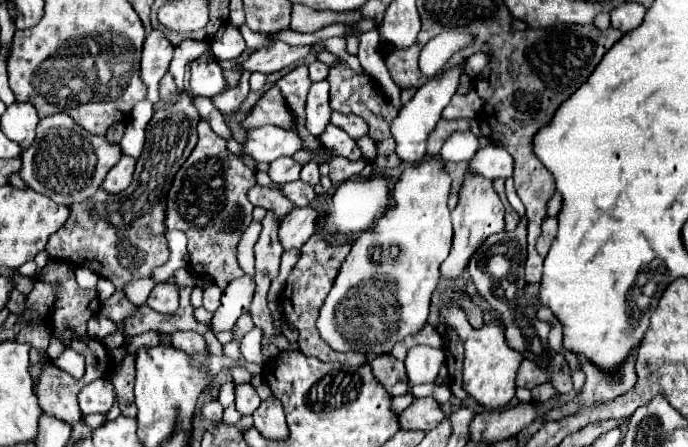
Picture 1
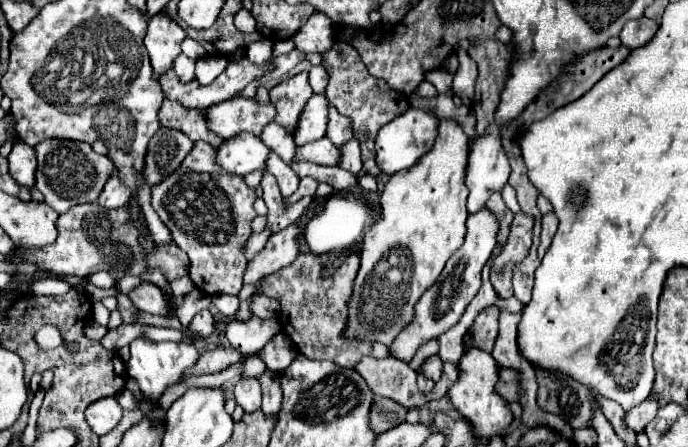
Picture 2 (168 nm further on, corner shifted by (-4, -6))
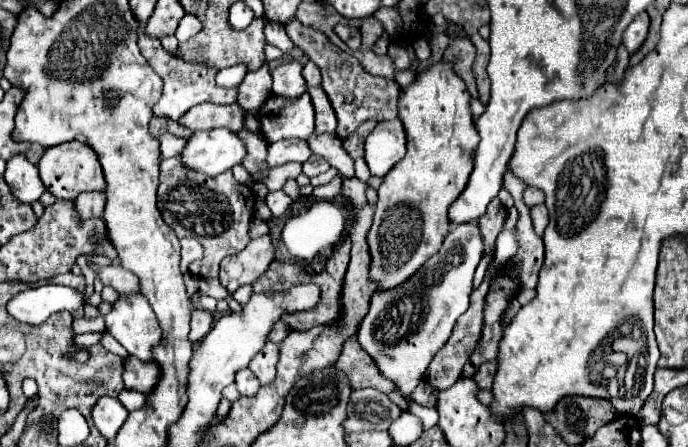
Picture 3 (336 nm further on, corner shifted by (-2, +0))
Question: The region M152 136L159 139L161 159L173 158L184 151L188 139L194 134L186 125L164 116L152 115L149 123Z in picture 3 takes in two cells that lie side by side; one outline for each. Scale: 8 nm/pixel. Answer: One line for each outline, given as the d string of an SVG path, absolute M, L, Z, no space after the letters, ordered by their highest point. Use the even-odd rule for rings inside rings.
M152 115L152 118L150 119L149 131L152 136L157 138L159 138L162 134L169 133L174 136L190 139L190 137L194 134L194 131L187 128L186 125L180 124L179 121L156 115Z
M169 133L162 134L158 139L161 159L173 158L173 156L181 154L188 142L187 138L174 136Z

